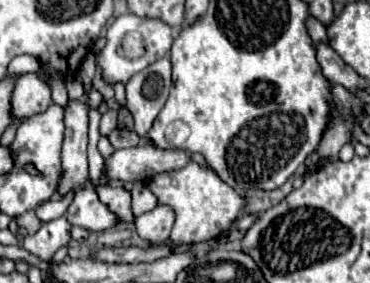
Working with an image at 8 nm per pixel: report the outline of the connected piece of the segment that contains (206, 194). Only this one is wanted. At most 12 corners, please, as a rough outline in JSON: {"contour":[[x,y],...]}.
{"contour":[[195,162],[157,174],[159,204],[175,210],[171,240],[203,242],[247,198]]}

